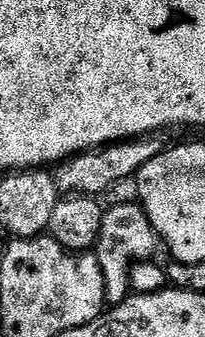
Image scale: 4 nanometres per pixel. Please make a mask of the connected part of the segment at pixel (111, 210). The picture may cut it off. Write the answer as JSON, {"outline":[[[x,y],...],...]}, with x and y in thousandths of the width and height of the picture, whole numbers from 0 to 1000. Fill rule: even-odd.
{"outline":[[[683,605],[537,608],[517,620],[463,733],[483,795],[502,795],[517,899],[566,902],[634,881],[629,813],[668,780],[741,769],[766,730],[776,736],[761,677],[741,671],[737,653]]]}

